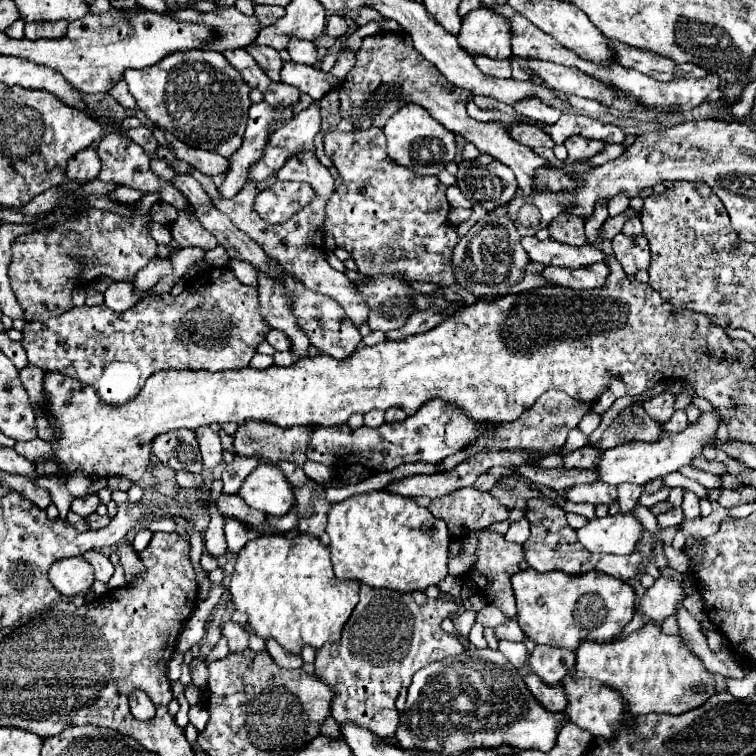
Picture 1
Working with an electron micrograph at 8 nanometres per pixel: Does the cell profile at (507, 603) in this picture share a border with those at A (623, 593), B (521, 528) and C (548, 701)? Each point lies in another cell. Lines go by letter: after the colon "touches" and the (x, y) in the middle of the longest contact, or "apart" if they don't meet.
A: touches (513, 592)
B: touches (510, 541)
C: apart

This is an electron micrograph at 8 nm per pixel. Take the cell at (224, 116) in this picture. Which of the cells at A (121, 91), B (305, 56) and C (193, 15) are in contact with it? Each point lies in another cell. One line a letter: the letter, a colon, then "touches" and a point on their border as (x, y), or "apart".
A: touches (130, 93)
B: apart
C: touches (212, 50)

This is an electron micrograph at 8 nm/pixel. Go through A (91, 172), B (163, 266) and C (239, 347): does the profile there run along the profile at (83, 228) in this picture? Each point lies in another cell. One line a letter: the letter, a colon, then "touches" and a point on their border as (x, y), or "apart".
A: apart
B: touches (143, 267)
C: touches (50, 317)

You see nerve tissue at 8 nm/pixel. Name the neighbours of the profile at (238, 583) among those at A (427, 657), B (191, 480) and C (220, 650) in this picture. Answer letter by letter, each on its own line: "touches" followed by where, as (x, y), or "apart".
A: touches (345, 622)
B: apart
C: apart

